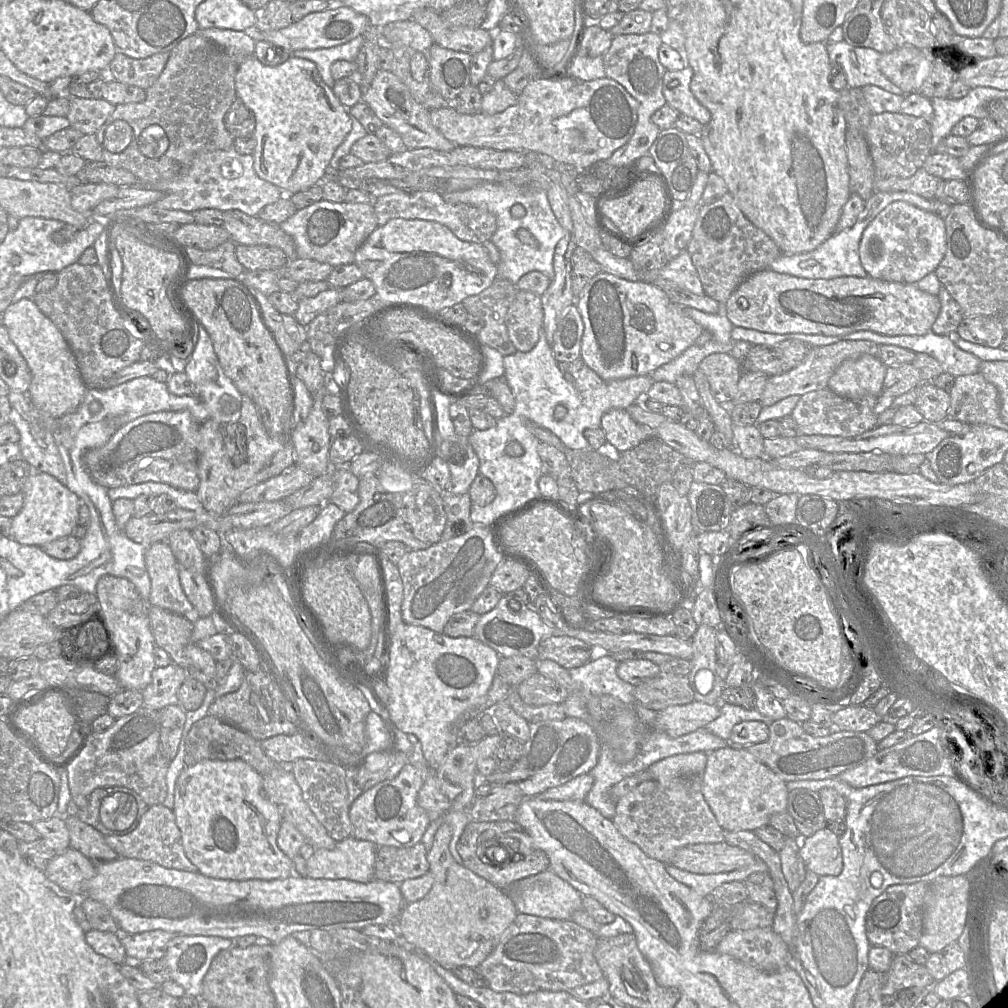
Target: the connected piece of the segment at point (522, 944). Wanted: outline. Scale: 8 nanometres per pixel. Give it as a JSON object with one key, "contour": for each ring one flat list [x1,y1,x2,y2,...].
{"contour":[[518,913,490,955,473,969,487,980,488,987,495,992,512,992,519,995,539,990,569,992,603,977,594,956,597,940,594,933,571,920,555,920]]}

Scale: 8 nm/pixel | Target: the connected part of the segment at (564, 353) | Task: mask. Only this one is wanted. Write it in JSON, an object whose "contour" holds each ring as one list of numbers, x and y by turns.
{"contour":[[576,303,563,311,553,337,552,351,557,362,572,362,581,357,584,323]]}

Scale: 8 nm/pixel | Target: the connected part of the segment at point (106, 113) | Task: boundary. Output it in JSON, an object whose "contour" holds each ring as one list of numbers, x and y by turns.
{"contour":[[68,96,70,126,83,134,95,134,115,110,116,105,104,100]]}

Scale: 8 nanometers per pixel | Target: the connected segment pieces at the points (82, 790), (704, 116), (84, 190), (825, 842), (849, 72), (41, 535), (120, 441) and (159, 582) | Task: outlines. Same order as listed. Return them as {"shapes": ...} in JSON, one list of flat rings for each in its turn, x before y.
{"shapes":[[[146,706,116,719,102,732,90,733,85,748,67,769,71,795,89,796,96,788,122,786,134,790,148,806,162,804,171,761,158,751,159,736,159,710]],[[691,66,682,70,666,70,663,76,663,95,667,104,680,114,694,118,706,125,711,119,711,113,692,94,690,90,692,77]],[[79,184,70,189,71,206,78,212,91,212,100,202,114,197,119,189,115,184]],[[822,828,807,838,800,838,800,855,807,870,818,876,837,876,843,869,843,856,839,837]],[[844,40,826,43,826,48,831,64,838,64,844,70,847,87,862,88,866,85,875,85,895,95,906,95,880,71,880,52,871,48,852,46]],[[34,472,23,489,24,503,21,511,12,517,11,535,20,544,41,547,44,544,72,535,79,518,79,497,55,477]],[[186,410,151,413,119,428,104,446,86,451,83,463,92,479,107,489,152,481,196,492,200,483,197,450,199,428,200,424]],[[168,542,150,544,144,558,151,582,149,605,167,609,192,623,196,622,200,615,182,588,178,562]]]}

